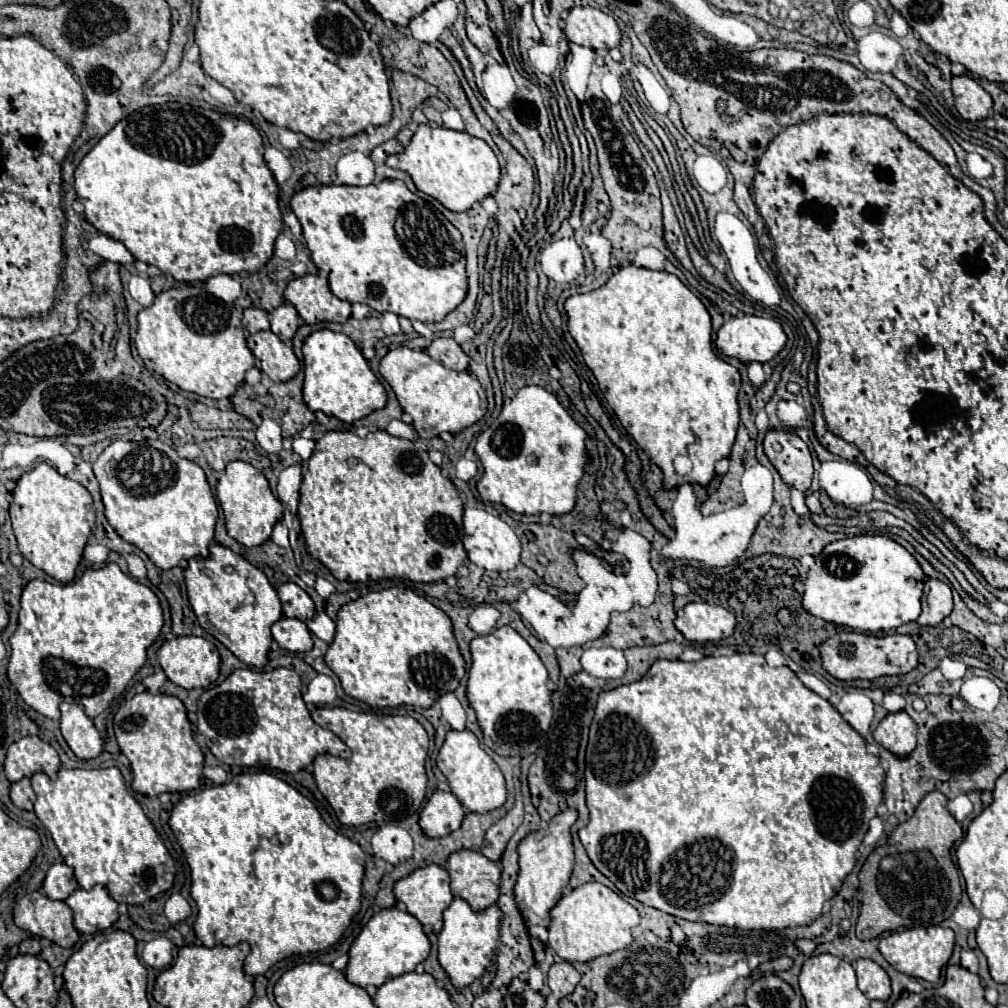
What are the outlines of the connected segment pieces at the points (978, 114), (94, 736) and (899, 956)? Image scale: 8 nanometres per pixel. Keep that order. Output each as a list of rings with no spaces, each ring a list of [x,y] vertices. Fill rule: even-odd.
[[[955,76],[953,82],[953,96],[959,114],[965,120],[985,120],[993,110],[993,98],[983,90],[983,86],[971,76]]]
[[[77,702],[61,704],[61,734],[73,754],[81,760],[95,758],[103,750],[101,734],[97,732],[93,720],[85,714],[83,706]]]
[[[927,926],[927,928],[907,928],[891,932],[889,936],[881,938],[879,952],[895,970],[927,982],[937,982],[941,978],[943,966],[953,954],[953,946],[955,946],[953,930],[941,926]]]

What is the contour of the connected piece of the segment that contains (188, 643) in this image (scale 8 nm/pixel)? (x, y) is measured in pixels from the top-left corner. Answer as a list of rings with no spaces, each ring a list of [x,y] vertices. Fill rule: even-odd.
[[[175,636],[173,640],[167,640],[159,652],[157,652],[157,658],[159,658],[159,664],[161,668],[165,670],[167,678],[181,686],[181,688],[207,688],[211,686],[217,676],[219,676],[219,664],[221,664],[221,658],[219,658],[219,650],[213,642],[205,640],[205,638],[197,638],[197,636]]]

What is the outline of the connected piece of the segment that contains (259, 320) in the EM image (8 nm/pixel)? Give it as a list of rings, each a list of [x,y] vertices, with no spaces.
[[[247,308],[243,312],[243,326],[253,334],[259,330],[269,330],[269,316],[261,308]]]

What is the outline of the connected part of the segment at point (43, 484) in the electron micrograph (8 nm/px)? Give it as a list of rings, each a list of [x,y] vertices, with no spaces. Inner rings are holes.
[[[41,462],[17,480],[9,514],[21,554],[51,578],[71,582],[95,524],[93,498],[87,488],[67,476],[61,476],[53,466]]]

